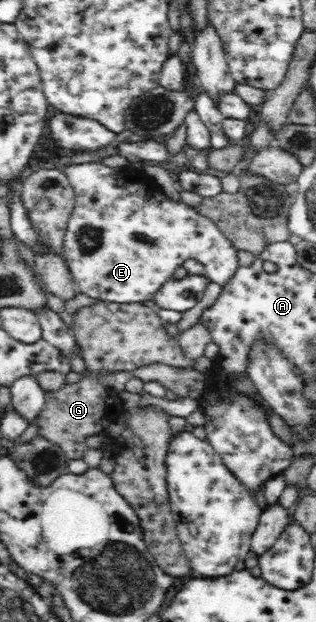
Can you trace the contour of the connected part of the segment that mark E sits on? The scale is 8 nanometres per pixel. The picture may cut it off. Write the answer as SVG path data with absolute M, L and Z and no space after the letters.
M130 161L123 169L115 169L102 162L88 162L68 165L64 168L74 189L75 206L67 222L64 242L66 262L73 274L78 290L100 301L129 304L153 300L166 282L172 280L174 270L182 270L188 260L198 261L206 271L206 277L212 283L224 286L239 267L237 250L231 241L206 216L200 215L186 202L182 194L182 185L174 194L166 186L158 185L154 178L142 175L143 164L132 166Z

